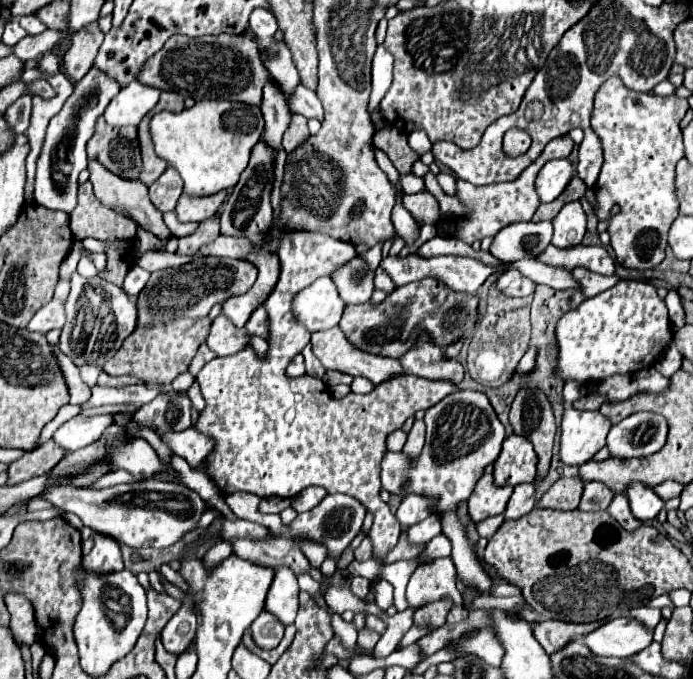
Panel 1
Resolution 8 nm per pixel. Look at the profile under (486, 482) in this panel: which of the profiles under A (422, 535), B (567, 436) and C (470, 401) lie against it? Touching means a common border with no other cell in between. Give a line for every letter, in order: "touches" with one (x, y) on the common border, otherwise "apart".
A: apart
B: apart
C: touches (474, 487)

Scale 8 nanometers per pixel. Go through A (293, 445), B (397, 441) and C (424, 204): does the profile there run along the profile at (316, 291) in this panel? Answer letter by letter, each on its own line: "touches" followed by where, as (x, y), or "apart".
A: touches (292, 299)
B: apart
C: apart

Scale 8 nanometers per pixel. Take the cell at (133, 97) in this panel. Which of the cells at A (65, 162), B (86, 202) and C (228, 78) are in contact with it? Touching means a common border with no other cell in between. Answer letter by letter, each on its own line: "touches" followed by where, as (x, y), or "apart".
A: touches (110, 100)
B: apart
C: touches (148, 86)

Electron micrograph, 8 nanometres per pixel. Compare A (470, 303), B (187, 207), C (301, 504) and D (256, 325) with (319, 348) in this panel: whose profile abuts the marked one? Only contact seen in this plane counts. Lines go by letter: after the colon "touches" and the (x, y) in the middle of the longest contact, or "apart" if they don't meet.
A: touches (360, 349)
B: apart
C: apart
D: apart

